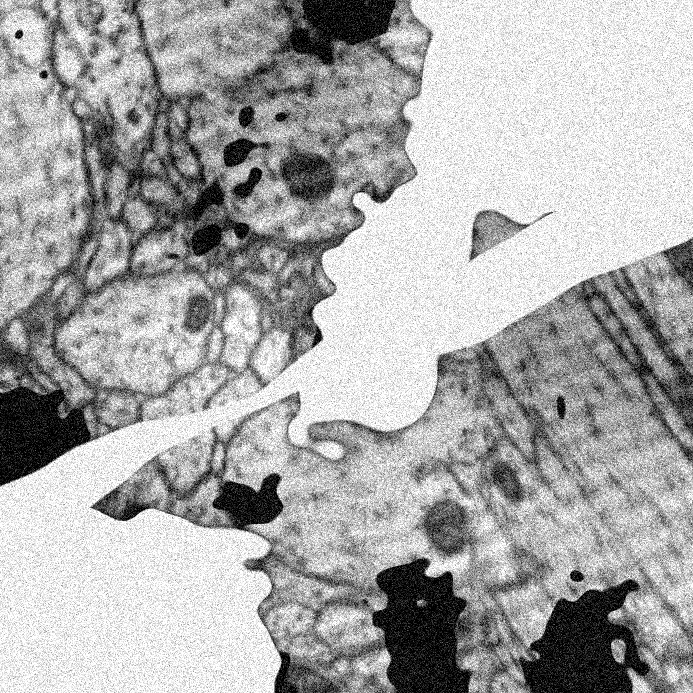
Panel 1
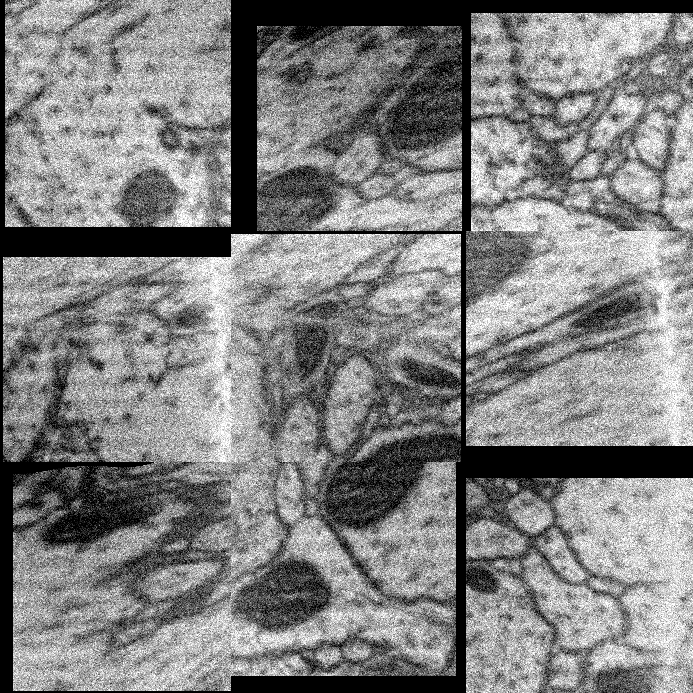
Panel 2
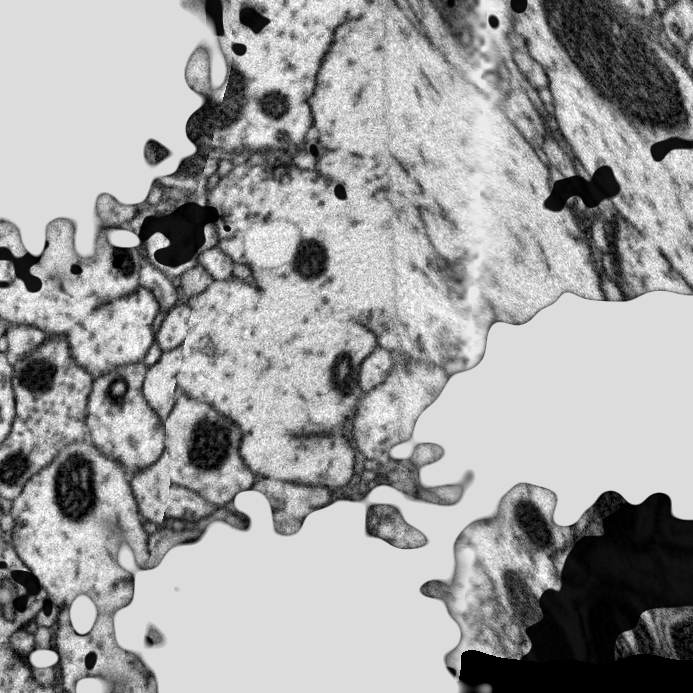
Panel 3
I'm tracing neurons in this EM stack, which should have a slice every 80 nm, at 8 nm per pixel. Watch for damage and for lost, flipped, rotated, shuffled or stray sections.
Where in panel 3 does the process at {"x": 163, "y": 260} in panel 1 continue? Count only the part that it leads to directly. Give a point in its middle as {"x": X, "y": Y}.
{"x": 106, "y": 207}

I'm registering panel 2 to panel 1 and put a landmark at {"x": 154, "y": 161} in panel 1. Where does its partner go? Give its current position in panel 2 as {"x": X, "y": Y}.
{"x": 580, "y": 129}

